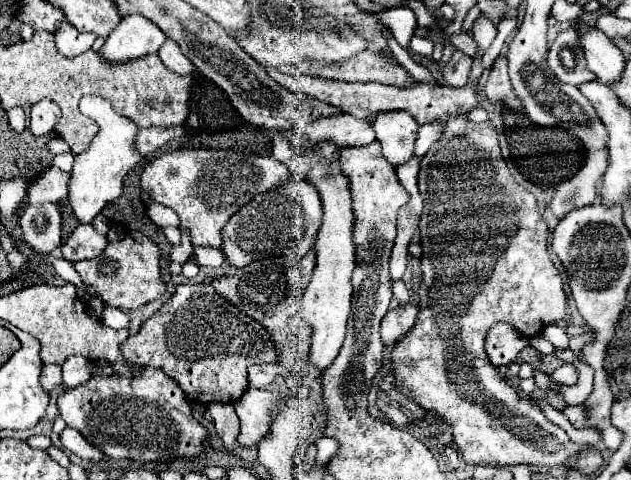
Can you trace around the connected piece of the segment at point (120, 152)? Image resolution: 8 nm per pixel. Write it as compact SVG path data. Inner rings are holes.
M84 96L80 101L80 111L98 123L100 133L94 137L94 141L84 153L76 155L68 183L66 205L72 209L72 215L78 219L78 223L92 223L92 219L106 205L114 203L122 195L124 175L144 157L134 151L134 135L138 133L138 127L134 127L130 119L118 115L109 101L99 96Z

